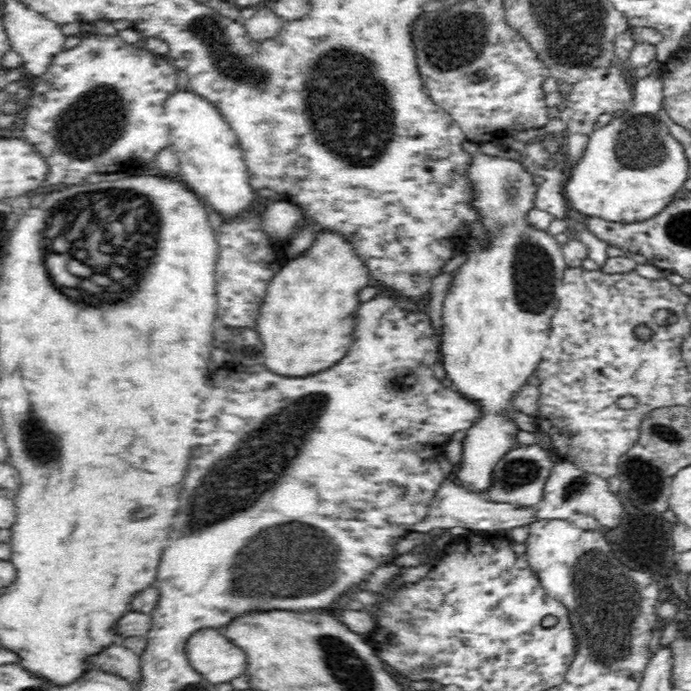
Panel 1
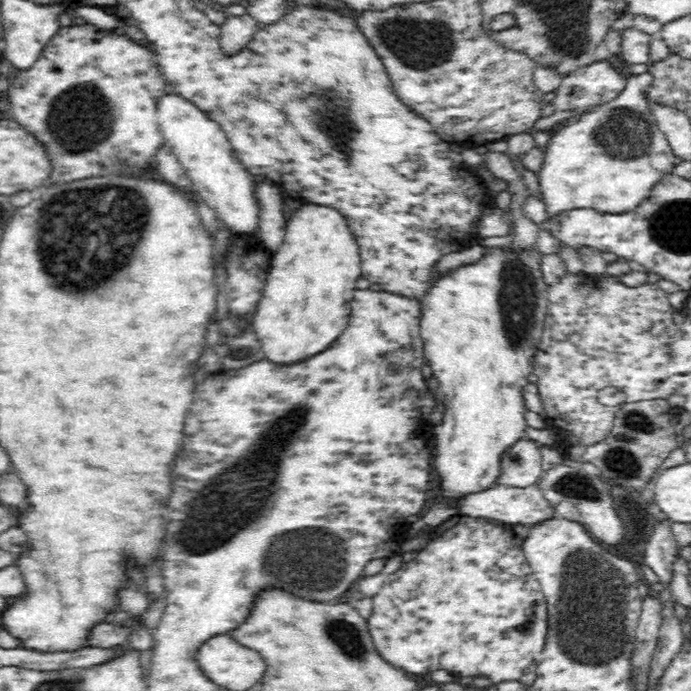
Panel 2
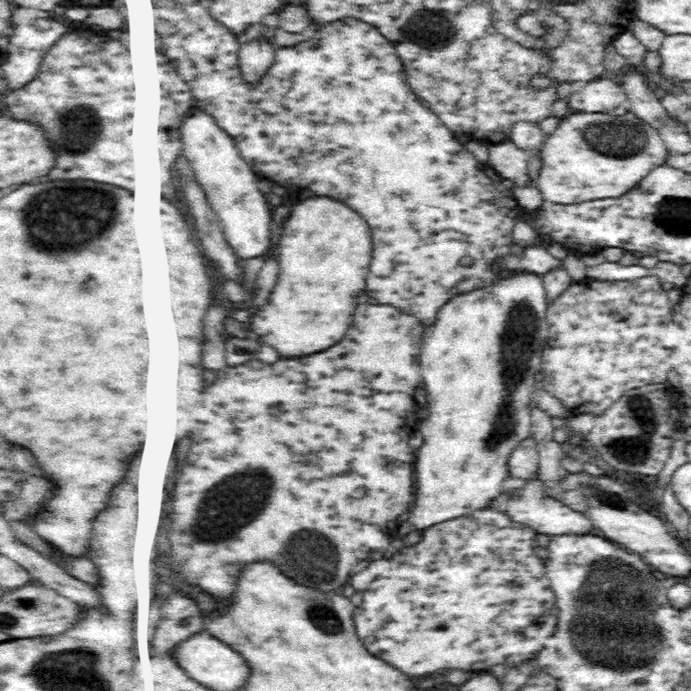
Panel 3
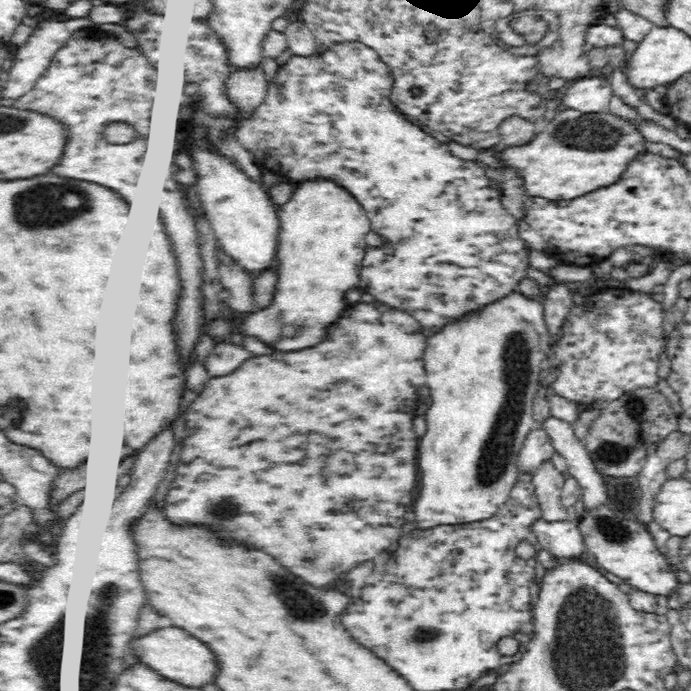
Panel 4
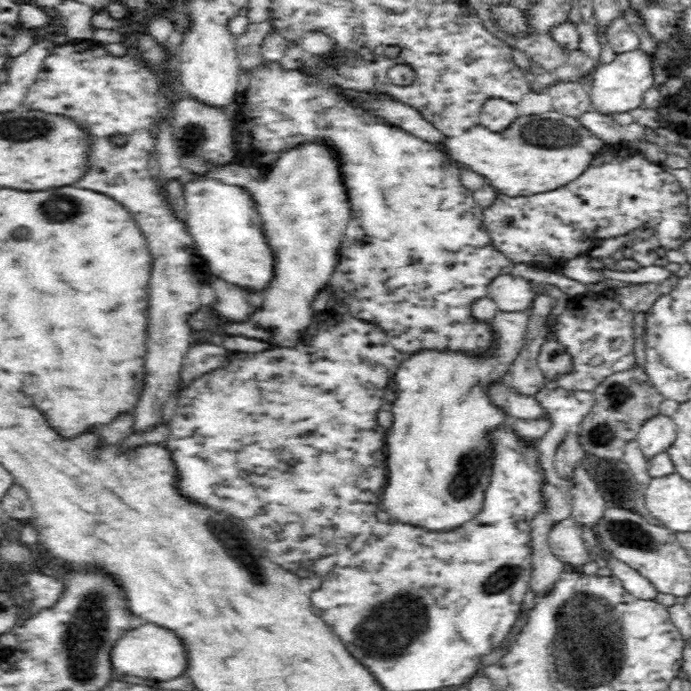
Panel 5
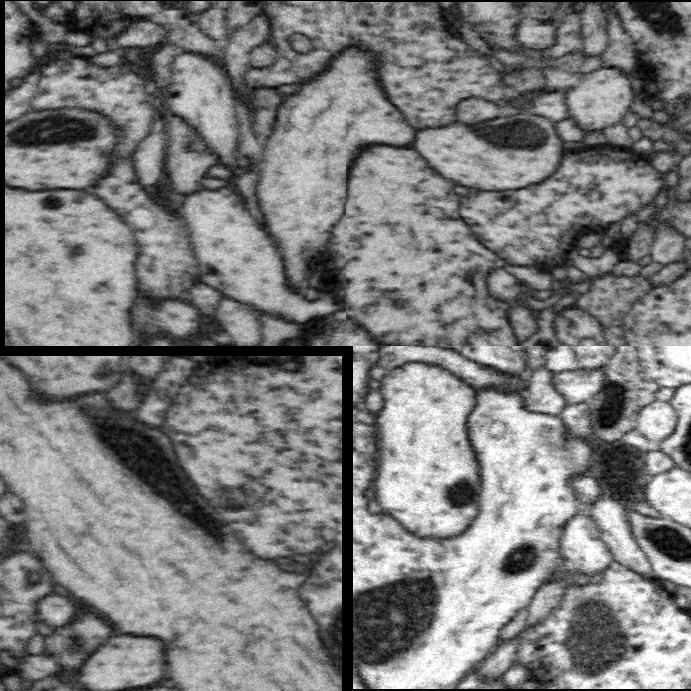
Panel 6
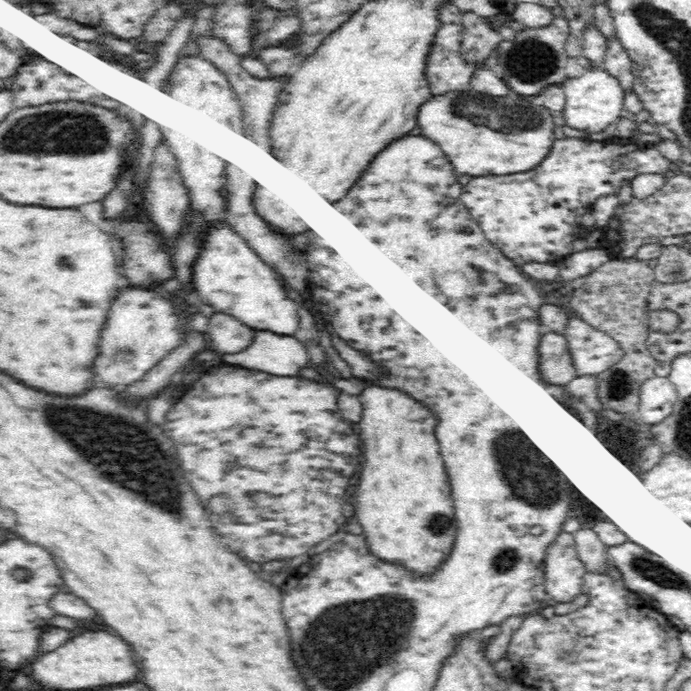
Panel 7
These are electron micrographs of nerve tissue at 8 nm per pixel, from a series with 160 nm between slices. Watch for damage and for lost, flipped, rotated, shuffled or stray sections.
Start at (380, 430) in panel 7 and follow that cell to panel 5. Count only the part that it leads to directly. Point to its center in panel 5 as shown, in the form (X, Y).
(437, 451)

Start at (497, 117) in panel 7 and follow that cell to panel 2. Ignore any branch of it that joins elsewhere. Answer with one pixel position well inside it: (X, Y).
(608, 160)

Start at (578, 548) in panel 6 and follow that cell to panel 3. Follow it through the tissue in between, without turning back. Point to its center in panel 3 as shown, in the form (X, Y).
(550, 517)

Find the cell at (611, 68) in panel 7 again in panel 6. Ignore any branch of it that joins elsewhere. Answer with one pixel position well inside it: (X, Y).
(620, 55)

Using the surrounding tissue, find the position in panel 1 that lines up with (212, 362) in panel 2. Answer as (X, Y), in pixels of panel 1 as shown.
(210, 362)

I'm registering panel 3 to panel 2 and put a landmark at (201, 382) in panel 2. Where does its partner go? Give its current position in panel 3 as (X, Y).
(220, 373)

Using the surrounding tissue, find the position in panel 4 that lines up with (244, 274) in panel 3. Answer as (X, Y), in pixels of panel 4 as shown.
(245, 271)

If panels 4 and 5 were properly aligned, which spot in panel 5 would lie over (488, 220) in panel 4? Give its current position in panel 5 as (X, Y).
(474, 221)

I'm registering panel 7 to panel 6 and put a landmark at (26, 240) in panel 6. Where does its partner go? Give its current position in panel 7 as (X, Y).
(19, 261)

